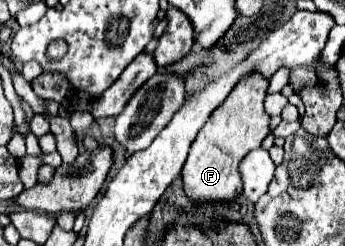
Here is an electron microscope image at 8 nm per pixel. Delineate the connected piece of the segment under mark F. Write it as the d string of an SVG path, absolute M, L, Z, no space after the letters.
M243 77L239 85L229 93L227 101L215 109L209 121L199 131L197 139L189 149L189 157L183 165L183 191L195 203L233 203L243 193L239 181L239 163L251 151L261 147L261 141L269 133L269 117L263 109L267 91L263 77Z

